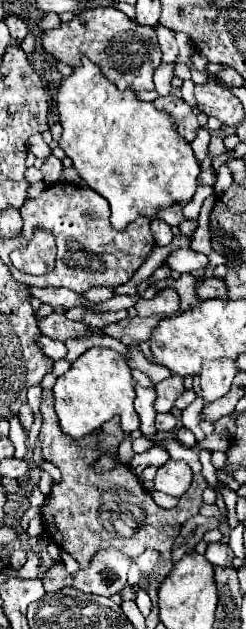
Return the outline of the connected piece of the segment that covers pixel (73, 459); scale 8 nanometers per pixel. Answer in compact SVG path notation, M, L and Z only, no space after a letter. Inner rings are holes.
M43 390L41 414L43 414L43 428L39 432L41 454L45 460L53 462L63 476L63 480L57 486L53 486L51 494L45 498L45 504L41 508L45 532L53 538L53 542L57 542L63 550L67 550L79 562L81 568L87 568L93 554L101 548L113 546L123 554L127 554L129 558L135 558L145 550L153 548L161 554L161 566L165 576L171 570L171 560L169 560L171 546L179 536L183 522L199 514L199 508L203 504L201 494L207 488L205 478L201 474L193 476L193 484L181 496L181 502L175 508L165 510L153 502L151 494L141 486L137 476L127 466L119 464L115 470L105 474L97 474L91 468L101 454L107 454L109 450L117 450L117 446L125 436L120 428L116 434L101 432L99 436L85 436L83 454L77 454L81 450L81 440L75 440L65 432L61 432L59 420L53 410L51 390Z

